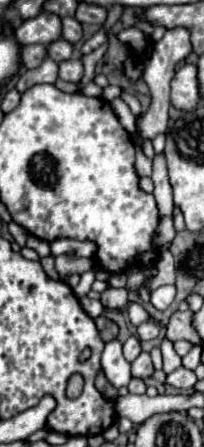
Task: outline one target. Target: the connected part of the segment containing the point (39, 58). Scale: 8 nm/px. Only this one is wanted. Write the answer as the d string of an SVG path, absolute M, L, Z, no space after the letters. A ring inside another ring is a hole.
M25 45L21 49L21 61L27 69L39 67L45 57L47 57L47 47L45 45Z

